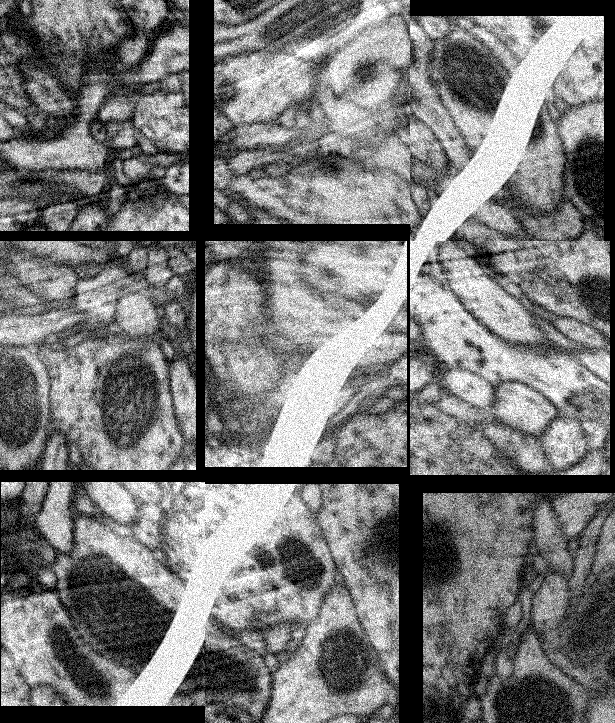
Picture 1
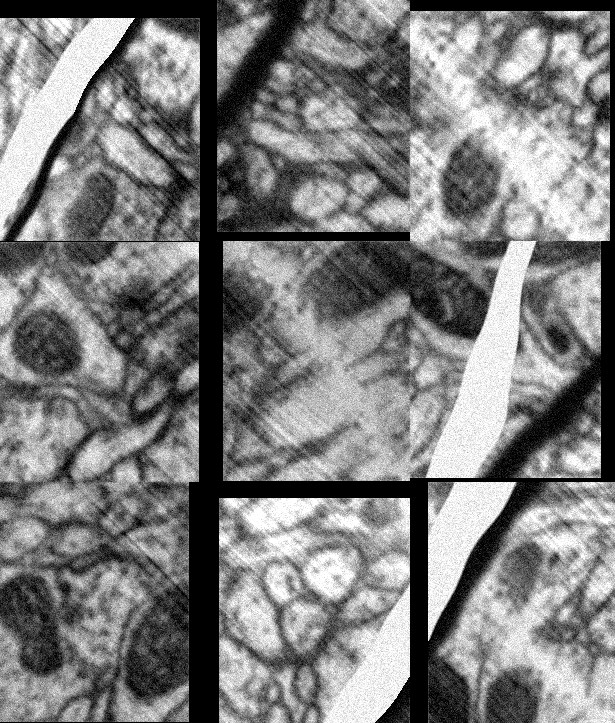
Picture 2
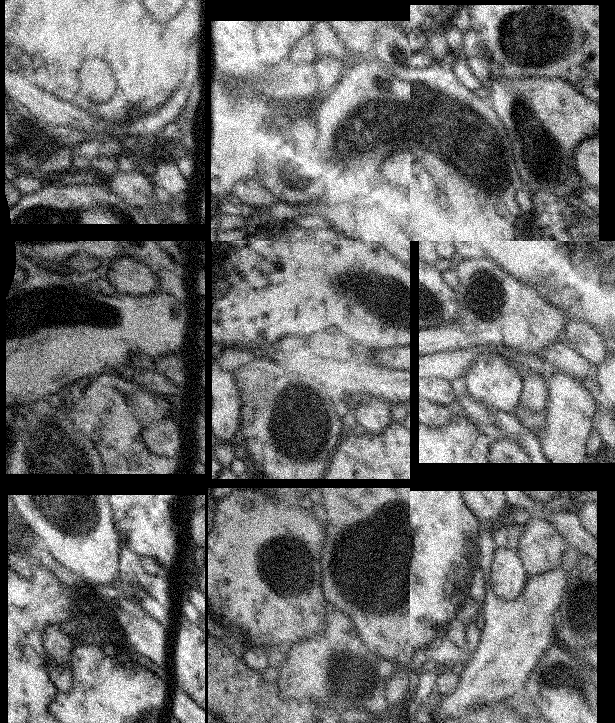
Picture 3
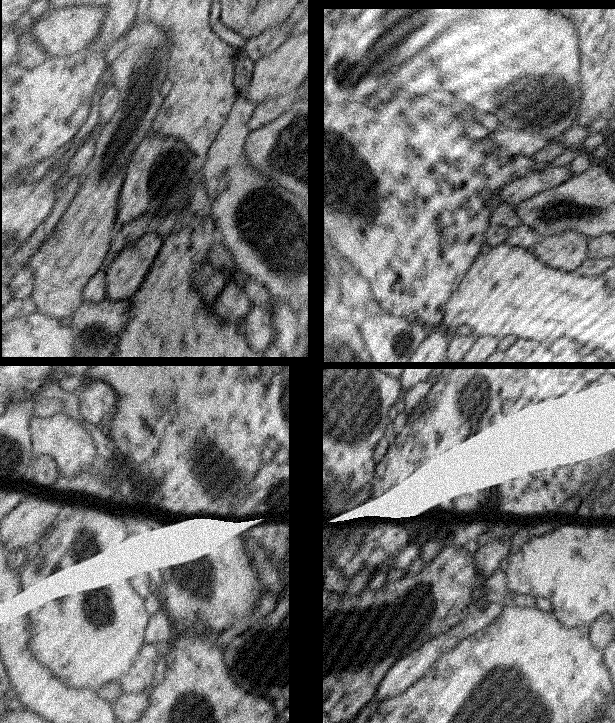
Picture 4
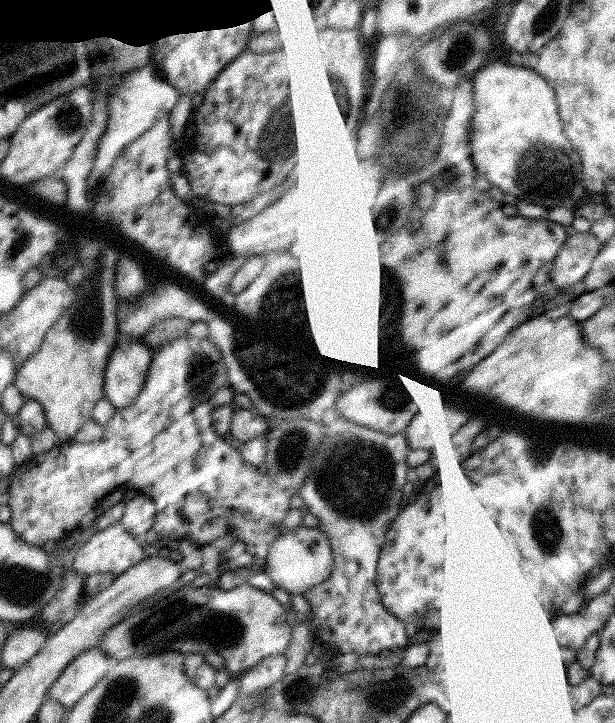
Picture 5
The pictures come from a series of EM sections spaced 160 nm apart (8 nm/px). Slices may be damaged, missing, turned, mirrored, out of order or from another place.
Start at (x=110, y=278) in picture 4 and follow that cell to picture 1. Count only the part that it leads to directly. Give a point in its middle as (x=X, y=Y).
(x=524, y=409)

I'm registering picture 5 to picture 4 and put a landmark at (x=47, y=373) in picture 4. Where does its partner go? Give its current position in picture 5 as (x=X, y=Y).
(x=95, y=494)

